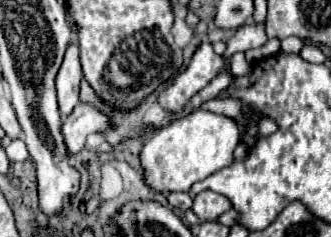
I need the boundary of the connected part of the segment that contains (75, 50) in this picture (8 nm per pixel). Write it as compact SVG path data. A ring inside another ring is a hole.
M73 40L67 46L63 64L61 64L57 80L55 80L61 116L69 116L71 110L77 106L81 78L83 78L83 72L81 72L81 62L79 62L79 44Z

